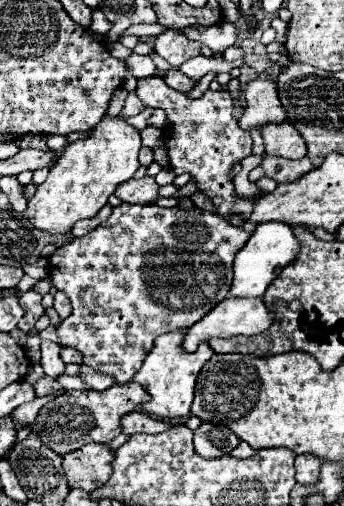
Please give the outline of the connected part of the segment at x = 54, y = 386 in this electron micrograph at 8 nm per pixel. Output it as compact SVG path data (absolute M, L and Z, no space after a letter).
M49 376L39 378L37 384L35 384L37 396L47 396L47 394L53 394L53 392L57 392L57 390L61 390L59 382L57 382L57 380L49 380Z

